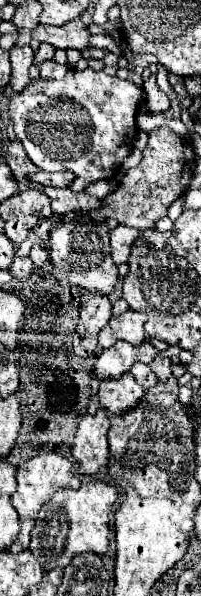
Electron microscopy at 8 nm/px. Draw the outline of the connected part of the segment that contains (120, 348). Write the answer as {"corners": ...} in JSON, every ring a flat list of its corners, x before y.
{"corners":[[117,342,115,346,103,350,95,362,93,376,99,380,117,380,131,370,135,362,149,364,157,356,157,350,145,342,141,346,131,346,129,342]]}

